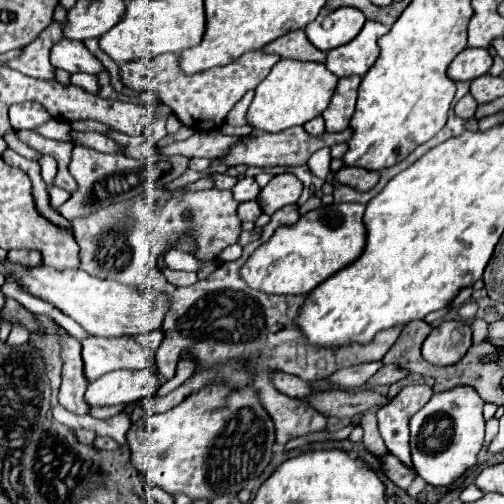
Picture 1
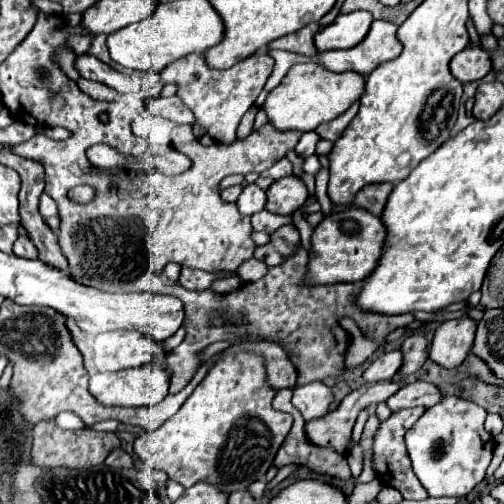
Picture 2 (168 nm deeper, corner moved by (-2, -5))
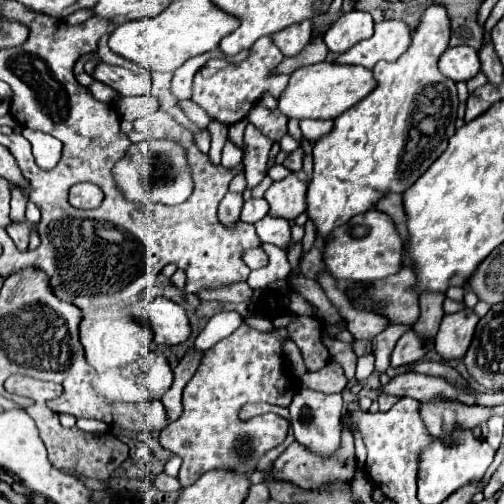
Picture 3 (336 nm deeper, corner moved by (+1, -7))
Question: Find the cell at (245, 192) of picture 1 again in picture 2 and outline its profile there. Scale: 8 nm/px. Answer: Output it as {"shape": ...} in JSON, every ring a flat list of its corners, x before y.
{"shape":[[254,183,244,185,244,189,242,189,242,193,240,193,238,201,236,201,242,215,254,215,254,213,262,211,264,203,266,203,266,193]]}

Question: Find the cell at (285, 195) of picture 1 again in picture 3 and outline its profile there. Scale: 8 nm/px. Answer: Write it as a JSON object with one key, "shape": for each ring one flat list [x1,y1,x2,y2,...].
{"shape":[[291,173,281,181,275,181,265,193,265,201,269,203,269,215,281,217,287,221,297,219,307,205,305,189,307,189,307,183,299,181,295,173]]}

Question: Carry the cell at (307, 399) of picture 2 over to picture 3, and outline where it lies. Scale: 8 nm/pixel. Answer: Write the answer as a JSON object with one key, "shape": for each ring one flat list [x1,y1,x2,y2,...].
{"shape":[[301,389,295,395,289,411,291,411,291,427,293,427,297,443,301,443,311,453,325,457,325,459,337,453,337,447,341,443,341,411,343,411,343,401,339,393,325,395,319,391]]}

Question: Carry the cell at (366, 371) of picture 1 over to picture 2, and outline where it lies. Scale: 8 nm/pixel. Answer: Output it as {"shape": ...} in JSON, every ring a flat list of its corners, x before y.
{"shape":[[400,351,384,353,384,355,380,355,380,357,364,371,364,379,366,379,368,383,392,379,392,377,396,375,400,363,402,363,402,353,400,353]]}

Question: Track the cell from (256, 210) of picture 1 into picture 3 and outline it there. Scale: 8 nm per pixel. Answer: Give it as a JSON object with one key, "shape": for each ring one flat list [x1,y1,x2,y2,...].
{"shape":[[267,215,255,223,255,229,261,243,273,243,277,247,283,247,289,241,289,223,285,219,275,219]]}

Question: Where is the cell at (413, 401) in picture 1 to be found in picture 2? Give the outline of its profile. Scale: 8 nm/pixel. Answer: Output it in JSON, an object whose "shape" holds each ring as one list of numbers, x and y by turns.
{"shape":[[420,407,396,411,396,413,392,413,386,421,380,423,380,427,378,427,376,435,374,435,374,469,376,469,378,477,380,477,386,485,396,487,396,489,404,495,404,499,416,499,416,501,428,499,428,493,426,493,426,489,420,485,418,477,416,477,414,471,412,471,412,463,410,463,410,457,408,457,408,451,406,451,406,445,404,445,404,433,418,421,418,417,420,417,424,411,426,411,426,409,420,409]]}

